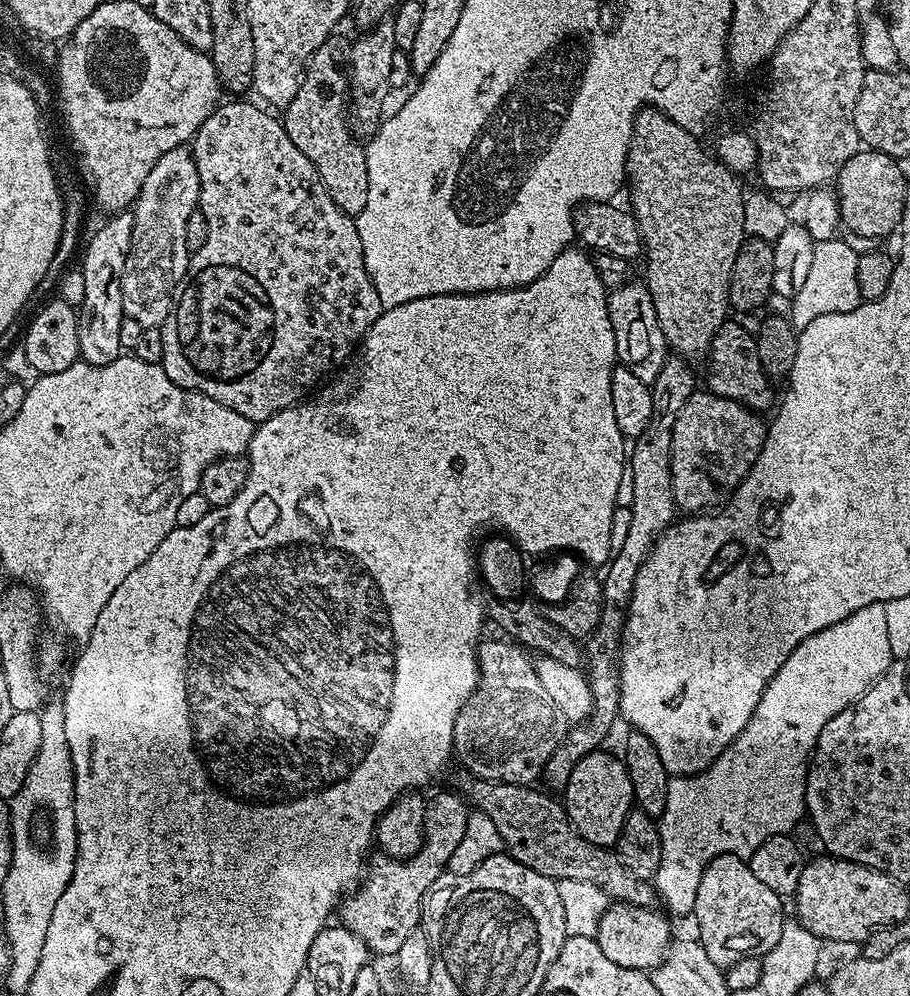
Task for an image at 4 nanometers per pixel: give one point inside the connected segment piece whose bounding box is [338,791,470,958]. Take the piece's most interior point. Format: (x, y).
(385, 907)

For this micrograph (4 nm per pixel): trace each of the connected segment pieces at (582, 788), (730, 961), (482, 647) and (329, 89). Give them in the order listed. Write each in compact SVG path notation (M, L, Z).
M597 750L586 754L586 758L582 758L578 766L574 766L568 785L562 790L562 803L564 811L568 813L568 823L575 828L579 836L586 838L586 842L594 842L603 848L612 848L622 830L622 822L626 822L628 813L633 811L634 801L630 774L627 773L623 759L619 755L611 756L610 753L604 751Z
M727 852L716 856L702 870L702 882L698 882L698 898L694 898L691 915L700 931L698 943L706 950L710 962L722 970L742 962L742 958L763 958L778 942L786 919L785 901L777 892L770 890L750 870L747 859Z
M507 639L479 641L476 650L476 661L480 667L480 681L472 691L472 696L458 710L458 718L454 722L454 738L452 747L455 755L460 756L463 767L480 780L495 780L498 784L526 784L543 773L546 762L554 754L557 746L566 738L570 727L564 715L554 706L554 698L546 694L542 682L538 682L536 665L533 657L515 642Z
M340 35L328 36L326 42L314 50L304 66L294 98L283 109L282 123L290 142L294 142L294 146L310 158L314 170L318 170L318 178L322 178L334 206L354 218L362 206L366 206L370 174L365 145L357 139L349 124L349 79L341 61L347 57L350 40Z

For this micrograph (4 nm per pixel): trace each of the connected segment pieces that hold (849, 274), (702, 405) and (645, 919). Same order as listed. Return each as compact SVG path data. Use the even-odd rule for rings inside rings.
M833 238L814 243L806 282L790 300L790 305L792 305L790 321L796 330L810 326L810 322L814 322L814 318L822 318L822 314L846 314L846 310L854 310L862 302L858 290L860 252L840 239Z
M707 390L693 391L686 406L678 410L678 418L674 418L672 435L672 493L681 513L716 510L731 497L764 445L766 424L760 420L763 419L741 401Z
M609 903L598 922L598 930L594 937L598 946L602 946L602 954L606 954L610 962L626 966L630 970L648 972L655 968L664 959L674 940L672 928L668 925L669 917L663 911L656 911L655 907L643 908L633 904Z

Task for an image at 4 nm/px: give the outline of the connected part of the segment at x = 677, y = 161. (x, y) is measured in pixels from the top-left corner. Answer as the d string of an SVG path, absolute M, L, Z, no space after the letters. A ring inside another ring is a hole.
M643 107L636 116L636 121L632 127L632 137L628 147L628 163L626 165L626 184L632 187L632 204L630 211L636 217L640 227L640 236L644 239L643 255L648 256L648 277L646 283L650 294L654 298L654 310L658 310L658 326L662 326L662 334L666 338L669 349L677 357L685 361L703 361L708 355L708 348L712 344L712 339L717 330L729 319L730 305L728 303L728 287L730 278L734 270L734 258L738 258L738 250L742 242L746 239L743 226L743 208L746 197L745 190L740 189L741 177L737 173L731 172L727 166L720 163L719 159L711 151L708 152L699 144L697 133L688 132L678 122L674 122L665 112L660 112L657 108Z

